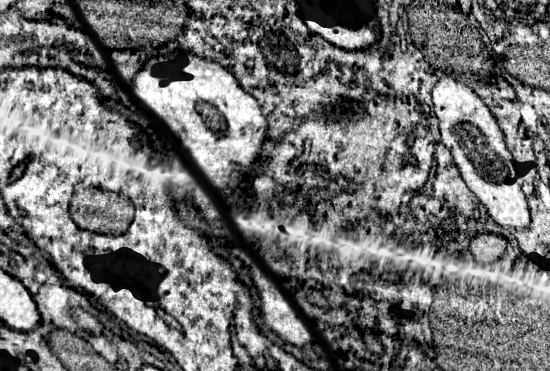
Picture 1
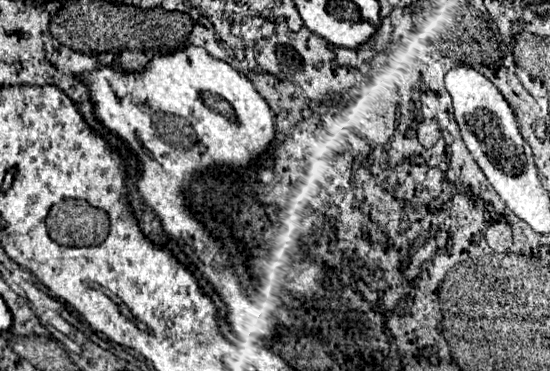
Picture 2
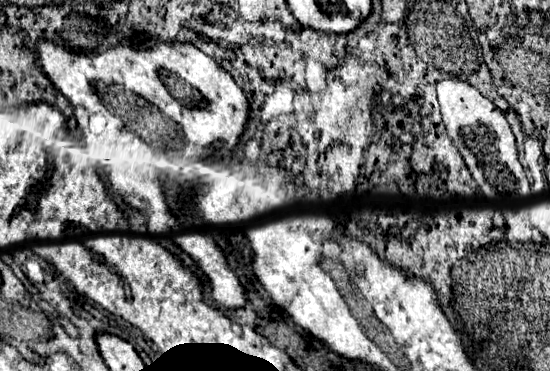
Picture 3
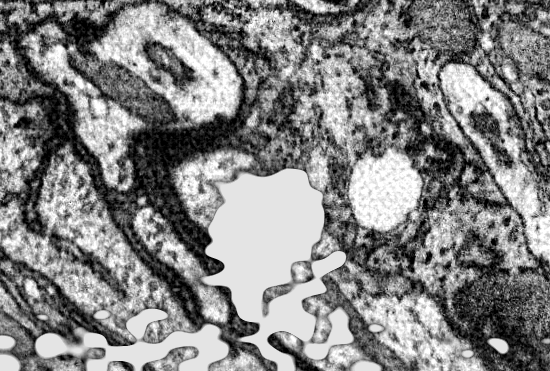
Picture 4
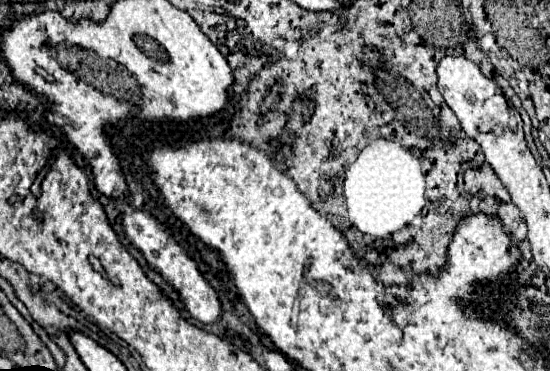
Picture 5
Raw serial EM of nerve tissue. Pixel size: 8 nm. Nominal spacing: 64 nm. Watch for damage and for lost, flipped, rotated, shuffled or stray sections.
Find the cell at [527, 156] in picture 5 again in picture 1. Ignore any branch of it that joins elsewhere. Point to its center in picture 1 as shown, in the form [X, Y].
[479, 150]

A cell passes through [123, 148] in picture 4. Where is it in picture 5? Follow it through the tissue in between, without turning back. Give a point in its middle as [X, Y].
[92, 74]

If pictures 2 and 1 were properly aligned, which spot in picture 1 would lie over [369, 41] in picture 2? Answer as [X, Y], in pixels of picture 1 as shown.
[361, 35]

